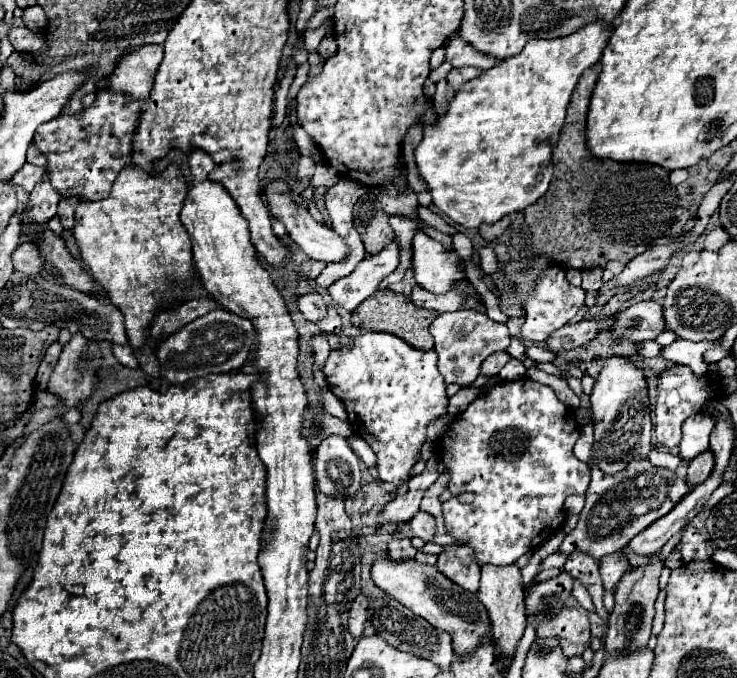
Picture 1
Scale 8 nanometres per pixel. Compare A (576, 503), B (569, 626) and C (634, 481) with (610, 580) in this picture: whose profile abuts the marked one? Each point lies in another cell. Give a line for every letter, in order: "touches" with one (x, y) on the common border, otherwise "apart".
A: apart
B: apart
C: touches (609, 554)

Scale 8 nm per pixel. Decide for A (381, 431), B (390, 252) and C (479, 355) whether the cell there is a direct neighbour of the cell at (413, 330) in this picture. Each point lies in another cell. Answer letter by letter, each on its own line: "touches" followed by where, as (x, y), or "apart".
A: touches (400, 338)
B: touches (365, 298)
C: touches (431, 333)

